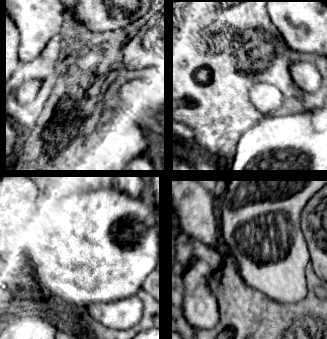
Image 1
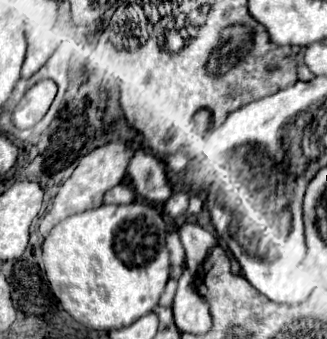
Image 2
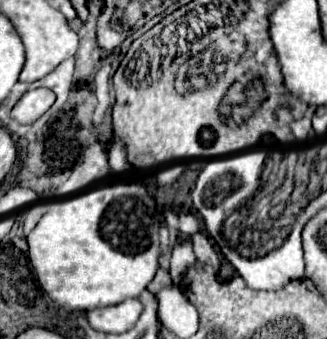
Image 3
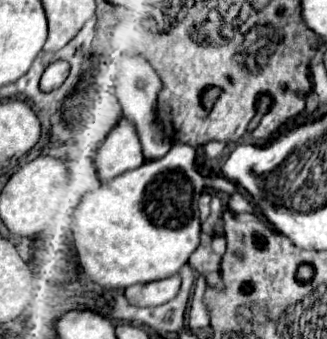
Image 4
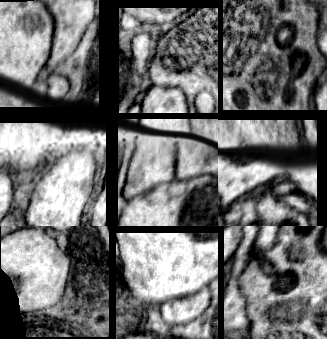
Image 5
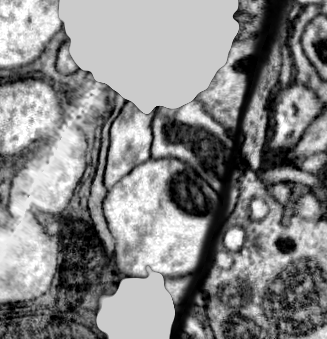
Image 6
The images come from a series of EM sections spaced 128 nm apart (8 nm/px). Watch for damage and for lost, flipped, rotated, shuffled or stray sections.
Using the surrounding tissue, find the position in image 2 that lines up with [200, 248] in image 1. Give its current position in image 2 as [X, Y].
[178, 255]

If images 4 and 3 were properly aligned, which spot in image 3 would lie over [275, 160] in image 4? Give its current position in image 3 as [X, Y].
[246, 186]

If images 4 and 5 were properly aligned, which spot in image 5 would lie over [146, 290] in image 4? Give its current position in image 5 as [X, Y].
[175, 307]

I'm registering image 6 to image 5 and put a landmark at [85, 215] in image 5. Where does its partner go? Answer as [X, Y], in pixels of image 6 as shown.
[75, 190]

